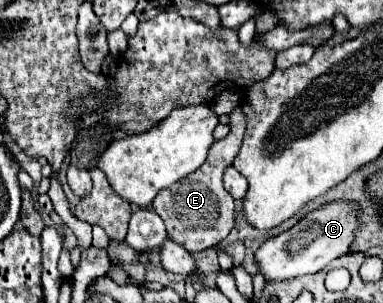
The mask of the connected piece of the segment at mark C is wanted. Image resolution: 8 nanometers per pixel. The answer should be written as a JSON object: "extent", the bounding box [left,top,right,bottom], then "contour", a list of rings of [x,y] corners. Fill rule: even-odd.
{"extent":[256,201,360,281],"contour":[[[332,201],[316,211],[306,213],[304,219],[300,219],[294,227],[262,243],[262,247],[256,253],[258,269],[264,273],[266,281],[284,281],[322,271],[334,259],[348,253],[350,245],[354,243],[354,235],[358,231],[358,211],[360,209],[354,203]]]}

